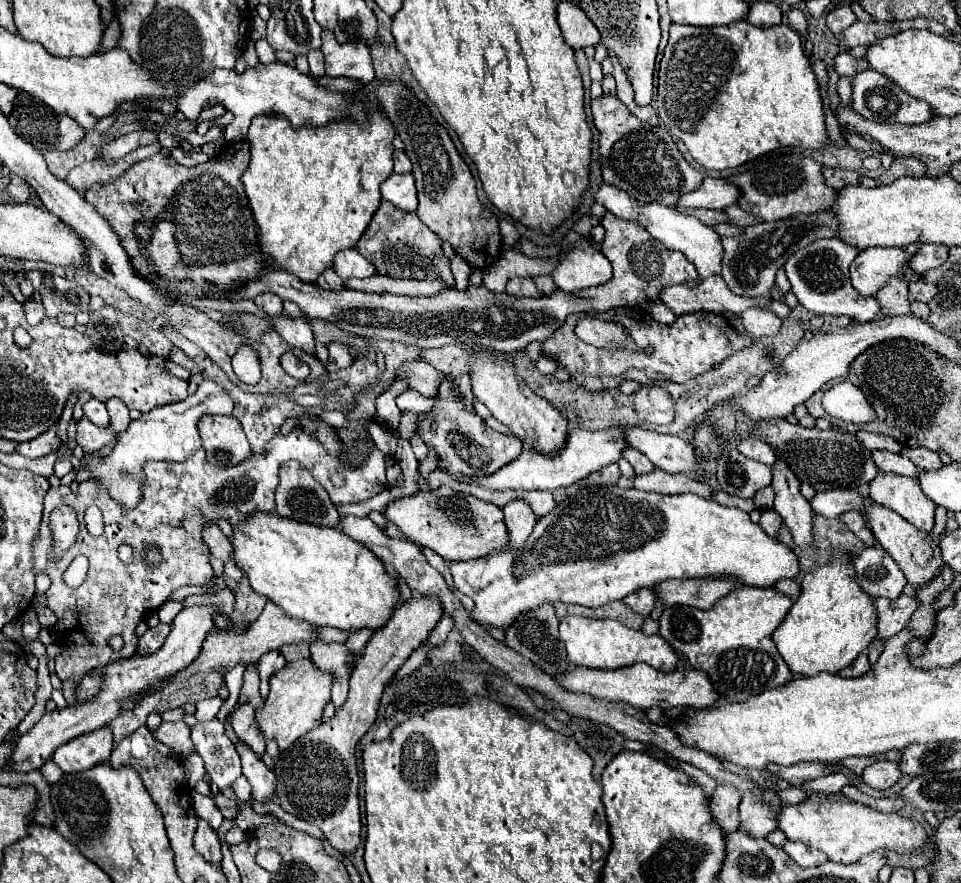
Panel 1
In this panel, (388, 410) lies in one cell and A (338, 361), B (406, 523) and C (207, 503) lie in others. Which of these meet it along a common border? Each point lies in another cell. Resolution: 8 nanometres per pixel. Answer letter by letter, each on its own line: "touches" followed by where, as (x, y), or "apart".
A: apart
B: apart
C: touches (375, 405)

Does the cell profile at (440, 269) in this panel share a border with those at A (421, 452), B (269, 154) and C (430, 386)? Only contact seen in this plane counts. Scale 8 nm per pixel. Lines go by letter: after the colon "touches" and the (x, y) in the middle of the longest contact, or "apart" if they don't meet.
A: apart
B: touches (369, 223)
C: apart

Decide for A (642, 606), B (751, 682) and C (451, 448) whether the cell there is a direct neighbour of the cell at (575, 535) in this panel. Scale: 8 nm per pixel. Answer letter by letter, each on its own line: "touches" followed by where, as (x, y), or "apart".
A: touches (637, 590)
B: touches (754, 586)
C: apart

